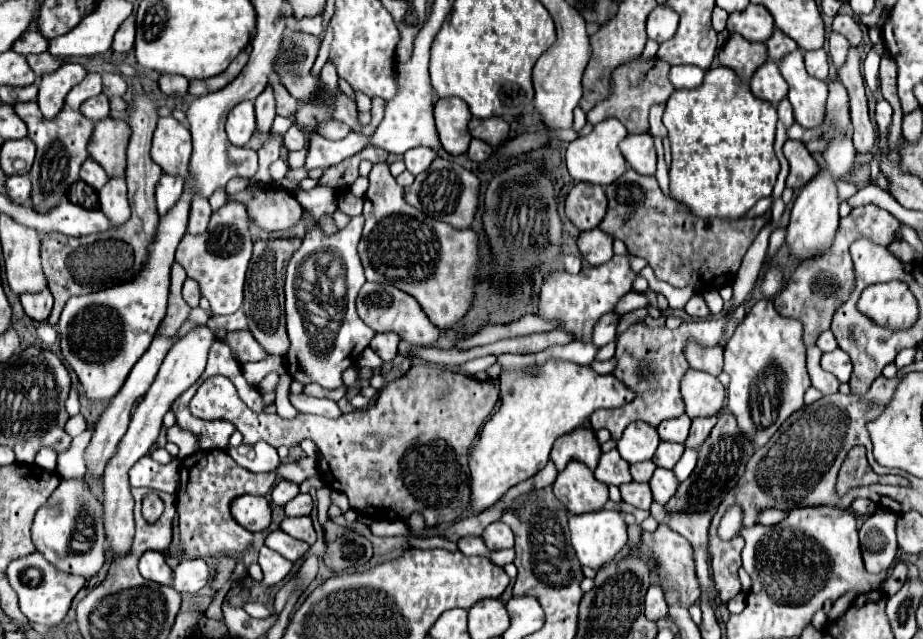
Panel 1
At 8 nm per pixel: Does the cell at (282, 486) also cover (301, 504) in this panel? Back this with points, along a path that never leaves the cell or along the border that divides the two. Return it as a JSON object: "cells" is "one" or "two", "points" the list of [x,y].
{"cells":"two","points":[[284,506],[289,501],[291,501],[291,499],[294,499],[300,493]]}

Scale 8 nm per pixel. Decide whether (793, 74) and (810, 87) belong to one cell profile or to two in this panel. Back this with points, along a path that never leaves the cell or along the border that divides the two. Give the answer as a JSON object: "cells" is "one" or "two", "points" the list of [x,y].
{"cells":"one","points":[[800,84]]}

